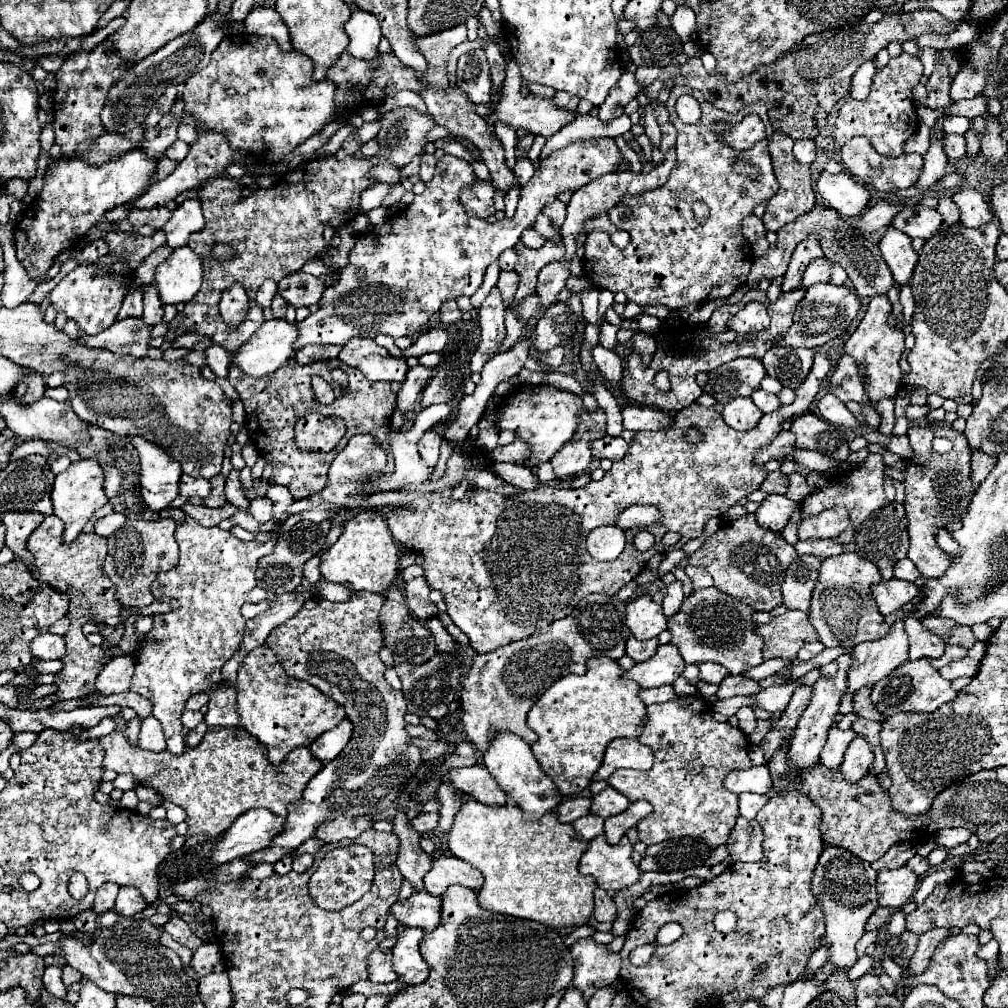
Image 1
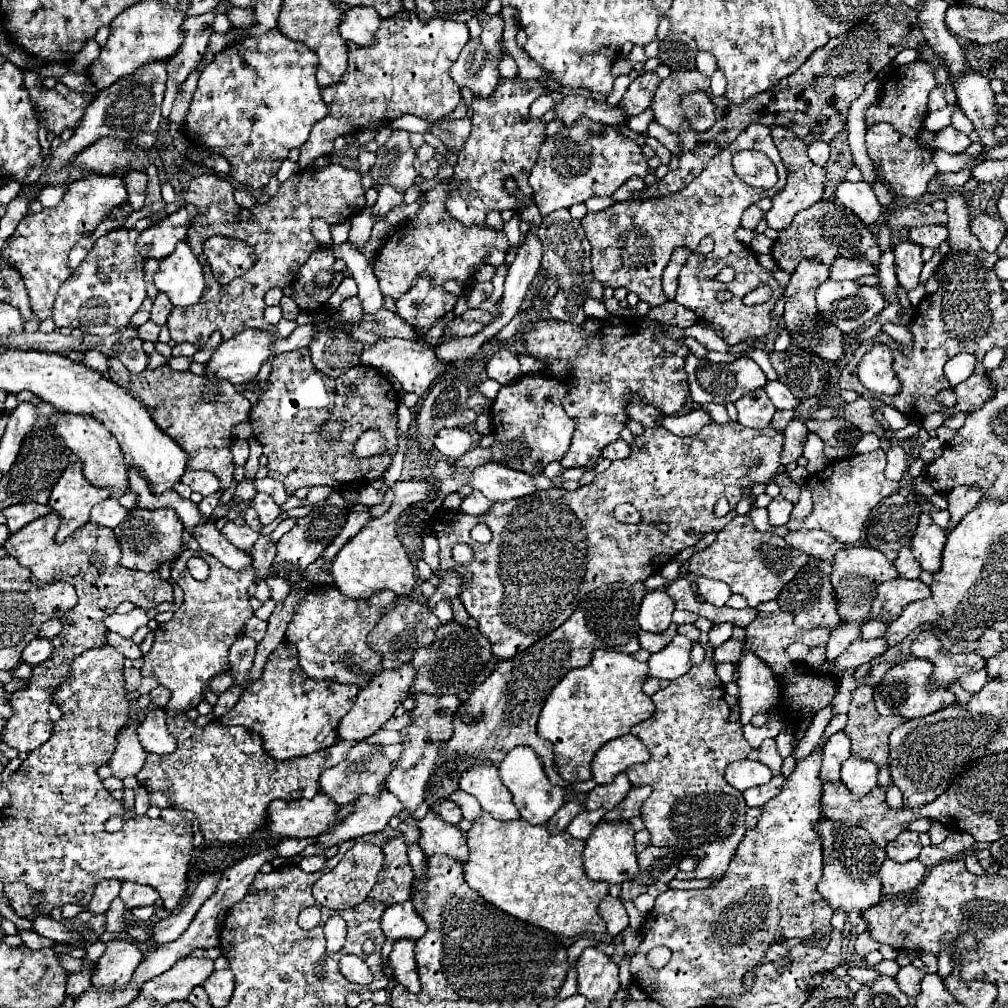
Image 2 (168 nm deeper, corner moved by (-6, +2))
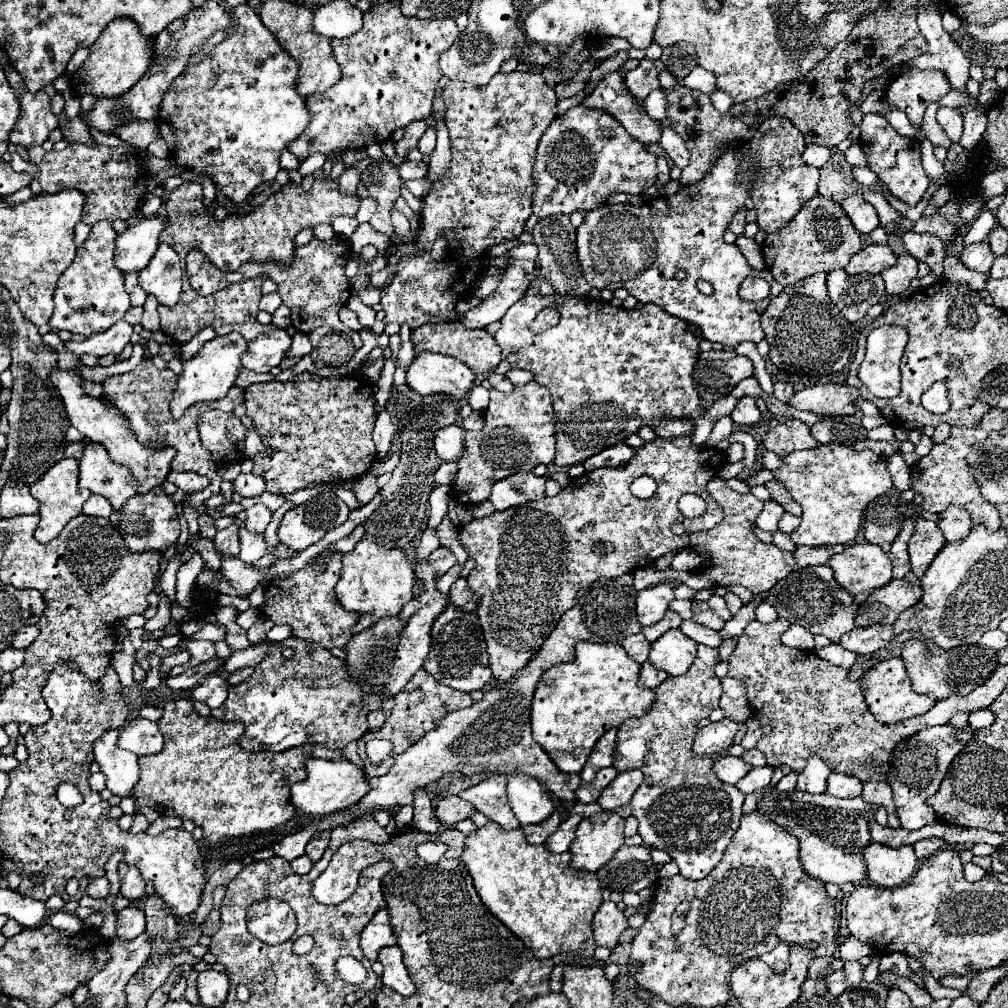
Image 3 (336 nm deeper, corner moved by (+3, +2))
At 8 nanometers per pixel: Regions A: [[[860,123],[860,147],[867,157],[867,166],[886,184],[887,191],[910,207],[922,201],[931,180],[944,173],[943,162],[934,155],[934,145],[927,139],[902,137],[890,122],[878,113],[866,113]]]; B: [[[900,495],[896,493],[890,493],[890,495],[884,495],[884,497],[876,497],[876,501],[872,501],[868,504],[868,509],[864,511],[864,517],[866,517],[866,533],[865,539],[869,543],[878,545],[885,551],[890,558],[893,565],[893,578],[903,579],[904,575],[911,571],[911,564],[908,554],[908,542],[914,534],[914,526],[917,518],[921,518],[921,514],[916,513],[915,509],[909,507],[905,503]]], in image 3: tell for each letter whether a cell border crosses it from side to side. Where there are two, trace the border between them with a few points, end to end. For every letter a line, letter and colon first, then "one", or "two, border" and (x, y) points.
A: two, border (919, 140), (921, 162), (924, 172), (930, 180)
B: two, border (916, 513), (907, 516), (903, 520), (901, 528), (894, 537), (887, 553)

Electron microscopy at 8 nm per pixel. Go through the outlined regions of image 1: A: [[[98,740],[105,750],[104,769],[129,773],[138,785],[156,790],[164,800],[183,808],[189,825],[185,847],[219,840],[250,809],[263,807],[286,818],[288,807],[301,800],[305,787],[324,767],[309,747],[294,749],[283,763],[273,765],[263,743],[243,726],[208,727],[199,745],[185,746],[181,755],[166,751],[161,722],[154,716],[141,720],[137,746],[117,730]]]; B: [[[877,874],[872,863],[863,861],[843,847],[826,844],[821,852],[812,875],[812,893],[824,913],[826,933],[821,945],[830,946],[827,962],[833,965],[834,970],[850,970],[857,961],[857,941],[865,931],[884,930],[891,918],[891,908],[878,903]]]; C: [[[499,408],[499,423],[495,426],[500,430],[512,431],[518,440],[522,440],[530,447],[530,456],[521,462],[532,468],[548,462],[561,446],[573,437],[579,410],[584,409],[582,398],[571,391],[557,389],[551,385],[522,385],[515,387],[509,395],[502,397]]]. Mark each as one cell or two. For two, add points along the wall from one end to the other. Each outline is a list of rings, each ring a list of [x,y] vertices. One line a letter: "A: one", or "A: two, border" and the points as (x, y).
A: two, border (137, 746), (154, 751), (165, 750)
B: two, border (879, 905), (866, 919), (864, 923), (866, 930)
C: one

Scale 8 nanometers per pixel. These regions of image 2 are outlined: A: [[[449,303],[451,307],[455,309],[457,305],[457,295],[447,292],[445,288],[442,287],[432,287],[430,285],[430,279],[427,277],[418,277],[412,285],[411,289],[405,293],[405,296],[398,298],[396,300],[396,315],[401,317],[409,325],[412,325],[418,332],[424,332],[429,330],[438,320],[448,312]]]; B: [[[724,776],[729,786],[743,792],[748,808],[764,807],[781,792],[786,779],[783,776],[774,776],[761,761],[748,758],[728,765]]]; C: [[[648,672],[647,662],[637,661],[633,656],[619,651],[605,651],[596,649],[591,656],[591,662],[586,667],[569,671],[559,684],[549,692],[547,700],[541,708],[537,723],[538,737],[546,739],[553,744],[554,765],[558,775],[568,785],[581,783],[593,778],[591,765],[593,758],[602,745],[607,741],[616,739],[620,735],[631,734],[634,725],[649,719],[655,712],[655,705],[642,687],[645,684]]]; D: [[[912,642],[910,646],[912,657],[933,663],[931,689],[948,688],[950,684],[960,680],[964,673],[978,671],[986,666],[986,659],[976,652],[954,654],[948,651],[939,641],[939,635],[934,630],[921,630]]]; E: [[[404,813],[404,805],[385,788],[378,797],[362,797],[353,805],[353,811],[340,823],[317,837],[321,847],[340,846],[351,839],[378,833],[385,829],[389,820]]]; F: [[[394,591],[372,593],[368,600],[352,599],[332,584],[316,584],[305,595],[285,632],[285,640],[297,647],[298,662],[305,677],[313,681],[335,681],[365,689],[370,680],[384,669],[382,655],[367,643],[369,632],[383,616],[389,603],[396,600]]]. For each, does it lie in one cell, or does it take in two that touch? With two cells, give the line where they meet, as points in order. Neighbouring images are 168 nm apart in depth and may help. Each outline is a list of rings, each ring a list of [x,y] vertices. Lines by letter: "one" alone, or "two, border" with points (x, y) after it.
A: one
B: two, border (774, 776), (767, 783), (752, 786), (743, 792)
C: one
D: one
E: one
F: one

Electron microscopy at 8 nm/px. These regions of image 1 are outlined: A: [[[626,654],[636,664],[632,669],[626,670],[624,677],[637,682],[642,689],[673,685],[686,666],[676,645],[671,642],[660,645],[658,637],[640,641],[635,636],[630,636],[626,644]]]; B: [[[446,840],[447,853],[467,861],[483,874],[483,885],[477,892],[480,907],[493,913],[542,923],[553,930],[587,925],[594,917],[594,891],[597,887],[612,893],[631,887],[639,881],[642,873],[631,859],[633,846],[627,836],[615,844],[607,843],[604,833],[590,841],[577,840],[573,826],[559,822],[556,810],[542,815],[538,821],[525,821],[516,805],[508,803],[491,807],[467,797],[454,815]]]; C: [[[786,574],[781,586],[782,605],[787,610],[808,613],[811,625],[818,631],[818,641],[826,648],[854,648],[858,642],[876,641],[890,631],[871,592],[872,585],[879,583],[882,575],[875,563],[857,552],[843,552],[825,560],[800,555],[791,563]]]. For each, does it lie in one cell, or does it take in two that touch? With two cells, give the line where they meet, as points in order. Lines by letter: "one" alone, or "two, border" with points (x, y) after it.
A: two, border (660, 645), (651, 656), (636, 662)
B: two, border (589, 841), (580, 857), (577, 868), (583, 874), (592, 876), (598, 886)
C: two, border (822, 560), (817, 571), (816, 585), (813, 589), (808, 612)

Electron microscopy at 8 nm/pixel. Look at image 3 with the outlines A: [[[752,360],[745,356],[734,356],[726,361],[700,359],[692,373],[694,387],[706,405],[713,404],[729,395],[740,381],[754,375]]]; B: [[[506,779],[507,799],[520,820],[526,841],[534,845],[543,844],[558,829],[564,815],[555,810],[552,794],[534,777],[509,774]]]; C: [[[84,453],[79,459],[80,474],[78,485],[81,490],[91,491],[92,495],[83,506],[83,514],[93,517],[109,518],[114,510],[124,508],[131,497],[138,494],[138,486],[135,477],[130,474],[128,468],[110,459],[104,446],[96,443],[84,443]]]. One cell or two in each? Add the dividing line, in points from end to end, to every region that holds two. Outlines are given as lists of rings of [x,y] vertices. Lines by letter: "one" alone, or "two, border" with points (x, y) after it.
A: one
B: two, border (554, 809), (540, 822), (521, 826)
C: two, border (92, 494), (101, 494), (114, 509)

